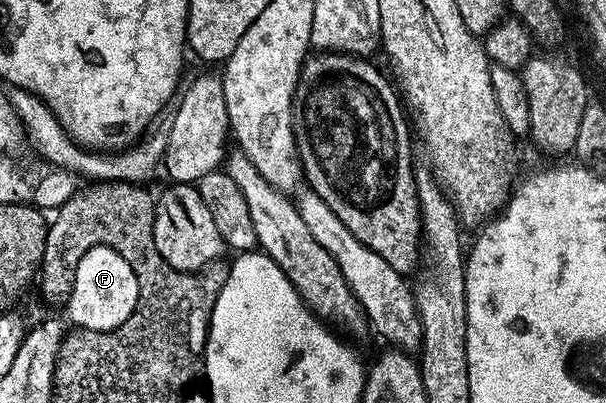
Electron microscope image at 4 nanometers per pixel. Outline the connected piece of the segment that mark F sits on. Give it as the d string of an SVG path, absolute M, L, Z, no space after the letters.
M95 246L82 256L82 260L78 260L72 291L66 295L68 318L73 327L81 330L113 330L136 311L139 295L138 276L134 276L134 268L130 268L130 264L126 264L114 248Z

